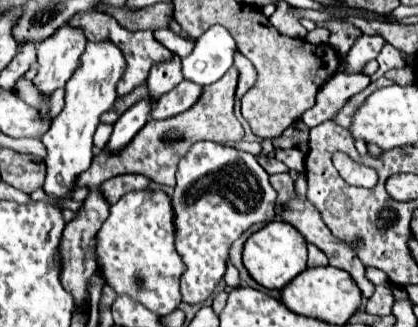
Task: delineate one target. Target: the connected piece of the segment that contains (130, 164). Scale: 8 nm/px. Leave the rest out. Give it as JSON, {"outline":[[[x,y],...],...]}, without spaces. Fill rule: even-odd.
{"outline":[[[229,68],[221,80],[203,88],[201,100],[189,112],[177,114],[169,120],[149,120],[143,126],[143,130],[133,138],[133,142],[129,142],[129,148],[125,148],[125,152],[117,156],[109,156],[109,152],[103,150],[99,156],[93,158],[91,168],[79,176],[77,186],[89,186],[95,190],[105,180],[119,174],[141,174],[141,176],[147,176],[151,182],[173,186],[175,168],[195,142],[211,140],[215,144],[227,144],[227,142],[237,142],[243,138],[243,128],[233,114],[237,78],[239,78],[239,70]]]}

